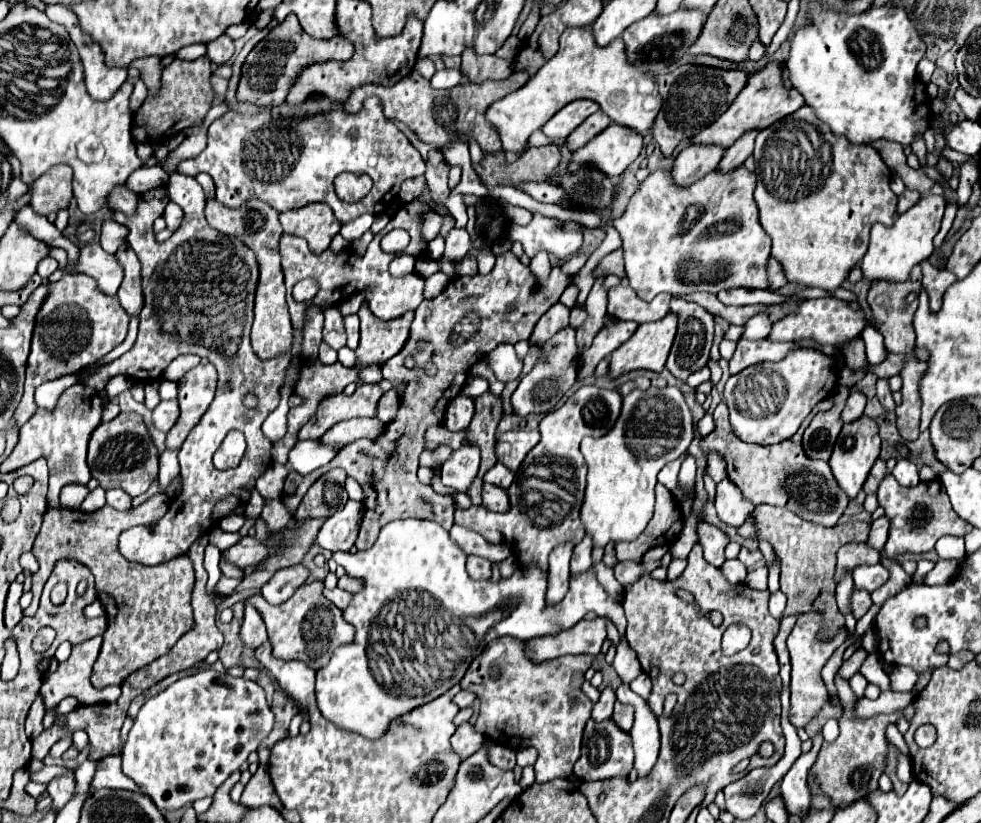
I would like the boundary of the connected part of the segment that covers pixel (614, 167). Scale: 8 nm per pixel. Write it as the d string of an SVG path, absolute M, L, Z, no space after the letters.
M611 123L607 131L601 131L601 135L573 153L569 169L575 171L583 163L595 165L609 177L621 175L637 159L641 147L643 135L637 135L637 131L629 131L619 123Z

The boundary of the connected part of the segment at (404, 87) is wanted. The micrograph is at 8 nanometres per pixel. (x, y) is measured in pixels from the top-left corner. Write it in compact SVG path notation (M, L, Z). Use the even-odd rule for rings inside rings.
M413 71L411 75L401 79L393 87L383 87L383 85L361 85L361 87L357 87L353 91L353 95L345 101L345 111L357 113L363 107L363 101L367 97L379 97L381 105L383 105L383 113L389 119L403 121L423 143L429 143L435 149L443 149L453 139L461 137L467 143L477 141L481 151L491 155L491 153L501 151L501 141L499 141L497 131L485 121L485 111L493 101L497 101L497 99L505 97L507 93L525 85L527 79L529 79L527 73L513 71L509 75L509 79L503 79L503 81L495 81L495 79L489 79L485 83L469 83L467 81L467 83L459 83L453 89L437 91L429 85L429 81L425 77L421 77L417 71ZM455 111L457 111L457 115L455 115ZM467 111L471 113L471 117L475 115L475 119L467 121Z

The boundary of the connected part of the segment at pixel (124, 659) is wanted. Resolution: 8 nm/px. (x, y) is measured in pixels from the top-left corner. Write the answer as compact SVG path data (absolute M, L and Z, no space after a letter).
M159 493L139 507L131 507L129 511L115 511L113 507L105 505L95 513L63 507L47 509L45 513L43 527L33 545L33 555L39 561L39 571L33 573L33 603L23 613L35 615L43 585L47 583L57 561L75 559L77 563L89 567L89 571L95 575L97 597L107 611L107 631L103 633L103 647L91 675L91 683L95 689L121 685L129 677L129 673L165 655L195 623L191 609L195 569L187 555L183 555L181 559L171 559L169 563L145 567L141 563L129 563L117 551L121 531L133 525L147 525L151 521L157 521L167 511L167 505L167 495Z

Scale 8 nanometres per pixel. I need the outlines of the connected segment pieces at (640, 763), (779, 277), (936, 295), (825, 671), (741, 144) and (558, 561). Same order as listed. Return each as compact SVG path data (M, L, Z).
M629 683L617 687L617 699L621 703L631 703L635 707L635 723L631 729L633 749L635 749L635 771L639 777L649 775L659 757L659 727L649 703L631 691Z
M769 257L769 263L767 263L767 277L769 277L769 289L779 289L787 283L785 275L783 275L783 269L781 265L777 263L775 257Z
M925 259L925 263L921 263L921 267L923 267L923 283L925 283L925 289L927 289L929 301L931 301L931 311L939 311L945 289L957 277L953 273L949 273L949 271L937 269L929 259Z
M847 637L843 645L836 649L836 651L833 653L829 661L826 663L825 667L822 669L821 676L827 686L827 690L830 697L837 695L837 689L834 683L834 676L836 675L838 669L843 663L844 651L851 644L852 644L851 637Z
M749 131L747 135L743 135L741 139L737 139L723 155L721 163L719 163L719 171L733 171L739 165L743 165L743 161L753 153L753 141L755 141L757 131Z
M567 543L567 545L555 547L549 555L549 575L547 575L547 593L545 593L545 599L549 605L557 605L569 589L571 551L573 547Z

